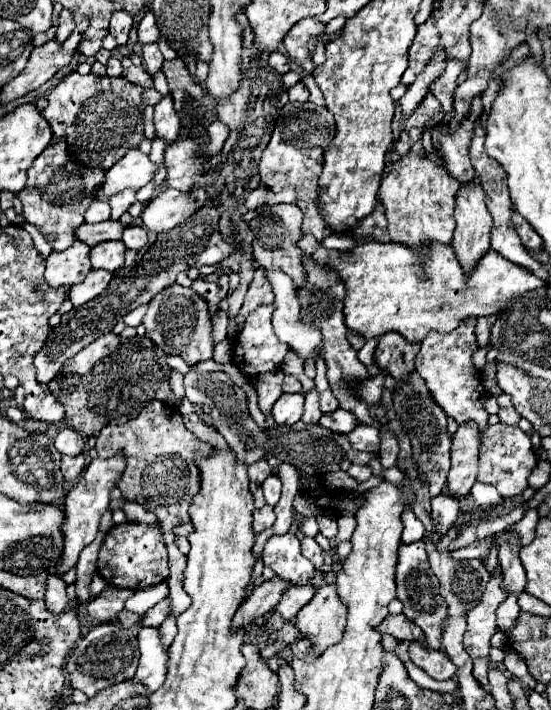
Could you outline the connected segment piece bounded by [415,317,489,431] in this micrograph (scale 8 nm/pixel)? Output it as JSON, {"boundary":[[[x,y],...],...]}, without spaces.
{"boundary":[[[475,317],[463,319],[457,329],[453,329],[447,335],[427,335],[421,343],[421,349],[415,357],[415,367],[419,375],[425,379],[435,403],[457,423],[463,421],[475,421],[479,429],[483,431],[487,427],[489,413],[483,407],[483,401],[487,399],[485,387],[481,387],[481,373],[473,369],[471,355],[475,353]]]}

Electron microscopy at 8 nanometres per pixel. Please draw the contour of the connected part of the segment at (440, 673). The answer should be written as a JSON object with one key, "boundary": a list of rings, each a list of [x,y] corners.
{"boundary":[[[411,641],[409,657],[415,665],[419,665],[423,671],[427,671],[429,677],[437,681],[445,681],[455,675],[455,665],[451,663],[445,651],[433,651],[429,647],[423,647],[417,641]]]}

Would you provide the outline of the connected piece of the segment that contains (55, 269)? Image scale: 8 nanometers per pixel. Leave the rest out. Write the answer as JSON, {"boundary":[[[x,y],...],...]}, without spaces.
{"boundary":[[[75,239],[65,251],[51,251],[45,259],[45,281],[51,287],[71,287],[81,283],[91,269],[89,249],[89,245]]]}

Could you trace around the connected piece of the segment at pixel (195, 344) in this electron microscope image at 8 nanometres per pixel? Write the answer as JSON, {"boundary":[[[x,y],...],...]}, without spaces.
{"boundary":[[[173,283],[165,291],[155,295],[149,303],[143,323],[147,327],[149,339],[157,343],[157,347],[161,347],[167,355],[179,355],[189,365],[207,361],[213,355],[213,325],[209,315],[209,303],[205,303],[205,299],[201,299],[201,295],[195,293],[191,287]]]}

